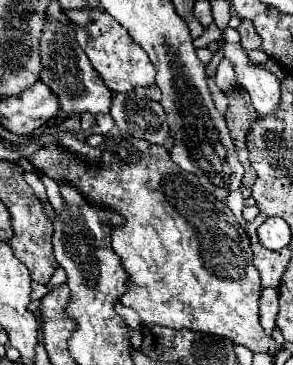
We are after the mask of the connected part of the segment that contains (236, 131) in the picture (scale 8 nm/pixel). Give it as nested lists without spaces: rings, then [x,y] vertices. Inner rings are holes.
[[[244,89],[228,93],[226,97],[228,97],[228,109],[226,109],[224,117],[226,117],[228,129],[230,129],[230,137],[236,145],[236,153],[240,157],[240,163],[246,167],[246,175],[244,175],[242,183],[244,183],[244,187],[252,187],[256,173],[252,171],[252,167],[248,163],[248,151],[246,151],[244,137],[252,125],[252,119],[256,117],[256,109],[252,107],[250,95]]]

